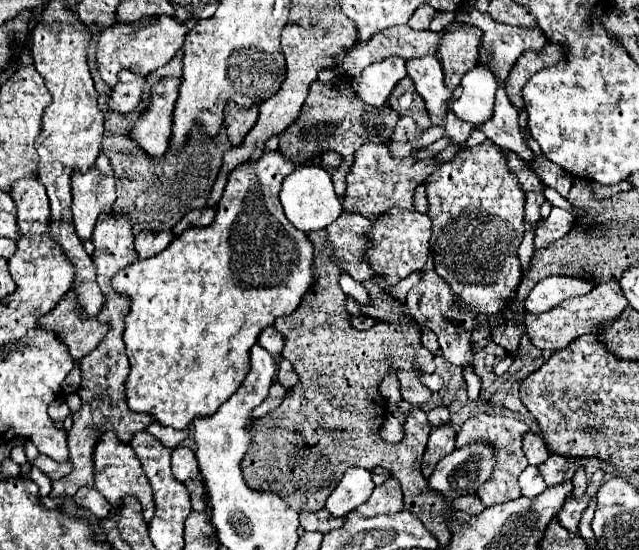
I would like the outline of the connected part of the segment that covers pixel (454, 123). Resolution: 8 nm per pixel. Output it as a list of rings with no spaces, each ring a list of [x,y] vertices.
[[[449,110],[449,112],[447,112],[447,118],[445,118],[445,128],[447,128],[445,136],[449,136],[455,144],[465,142],[465,140],[469,138],[469,134],[471,134],[473,130],[477,130],[477,126],[471,126],[469,122],[463,122],[463,120],[455,118],[455,112],[453,112],[453,110]]]

